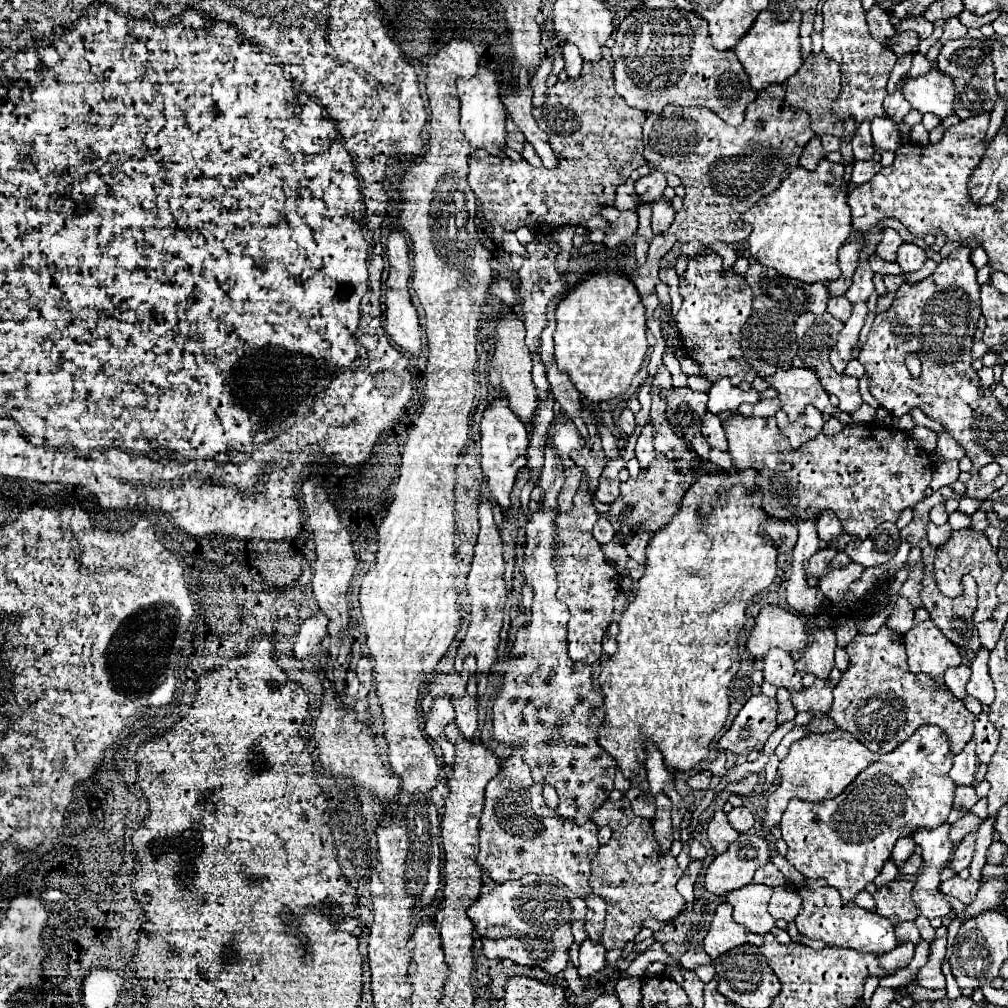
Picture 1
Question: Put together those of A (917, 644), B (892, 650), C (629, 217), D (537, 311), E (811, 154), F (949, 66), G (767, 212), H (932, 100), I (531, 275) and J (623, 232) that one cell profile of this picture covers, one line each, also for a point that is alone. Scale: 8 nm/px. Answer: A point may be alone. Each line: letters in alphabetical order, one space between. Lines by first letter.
A
B
C J
D I
E
F
G
H

